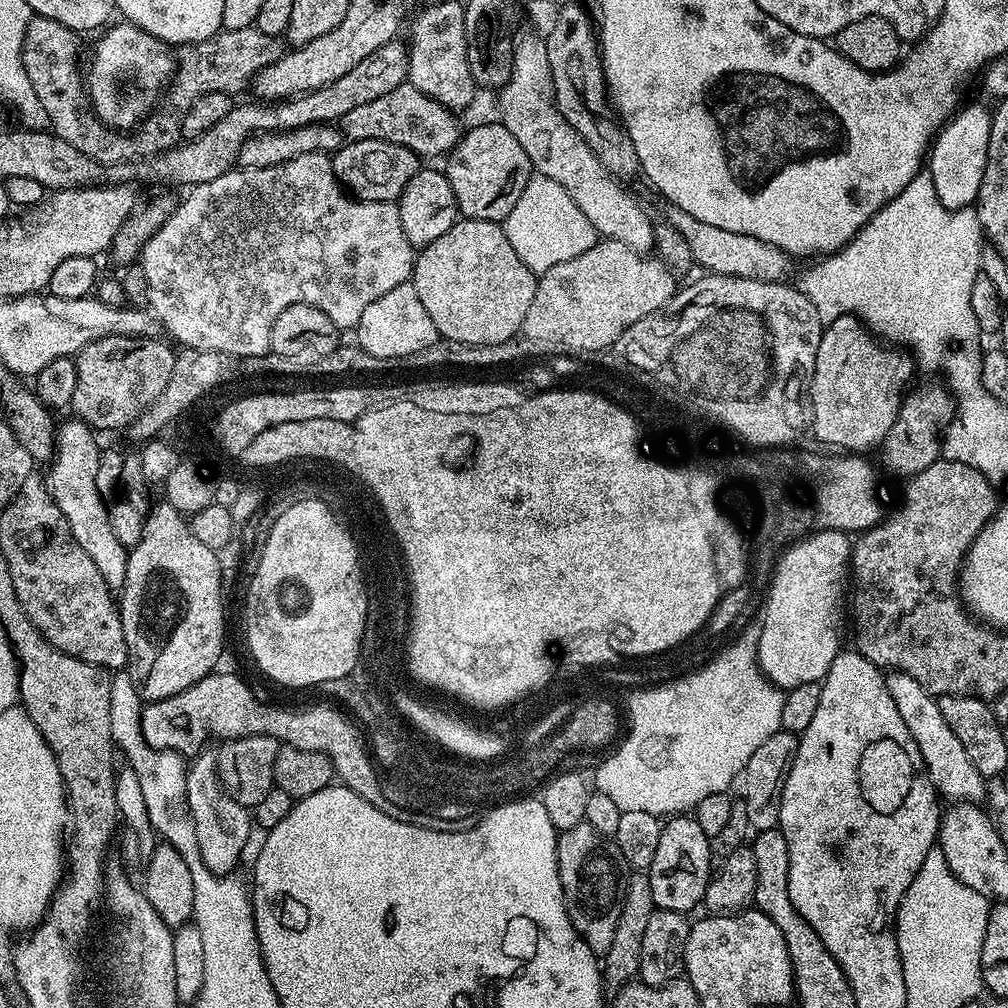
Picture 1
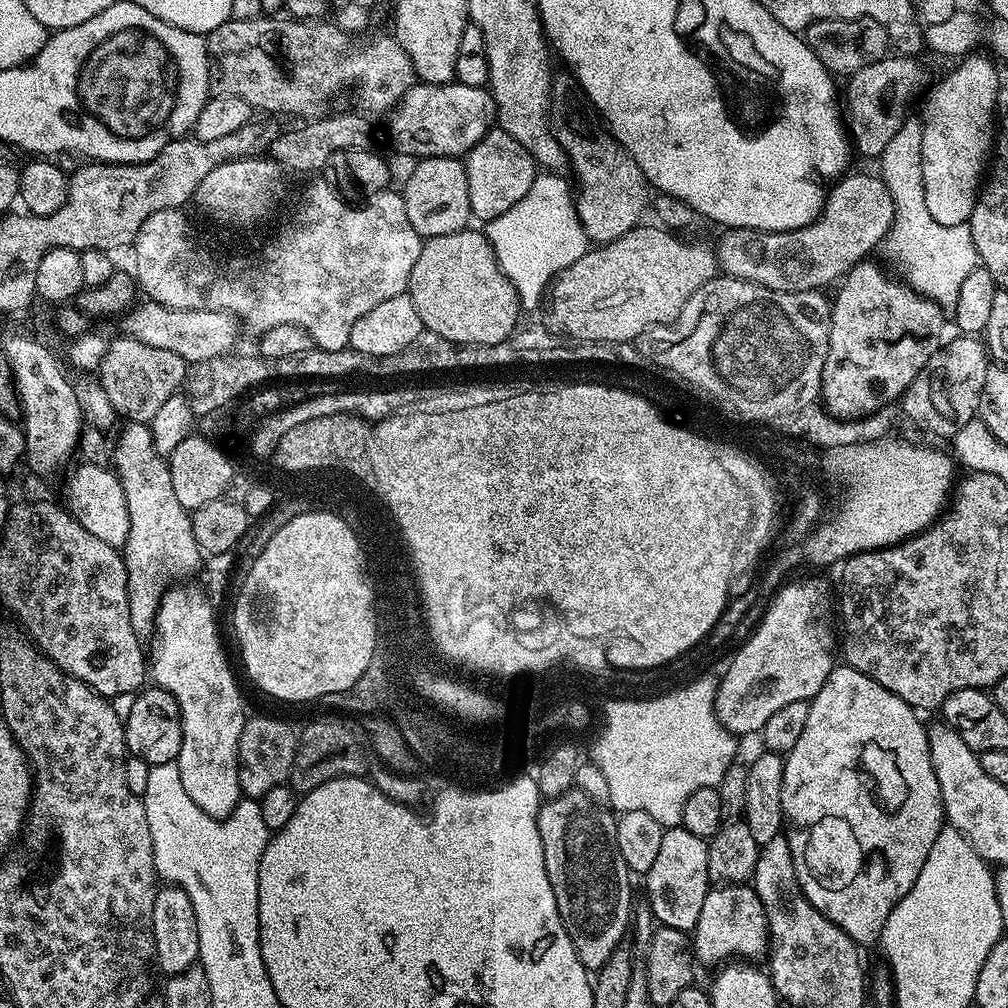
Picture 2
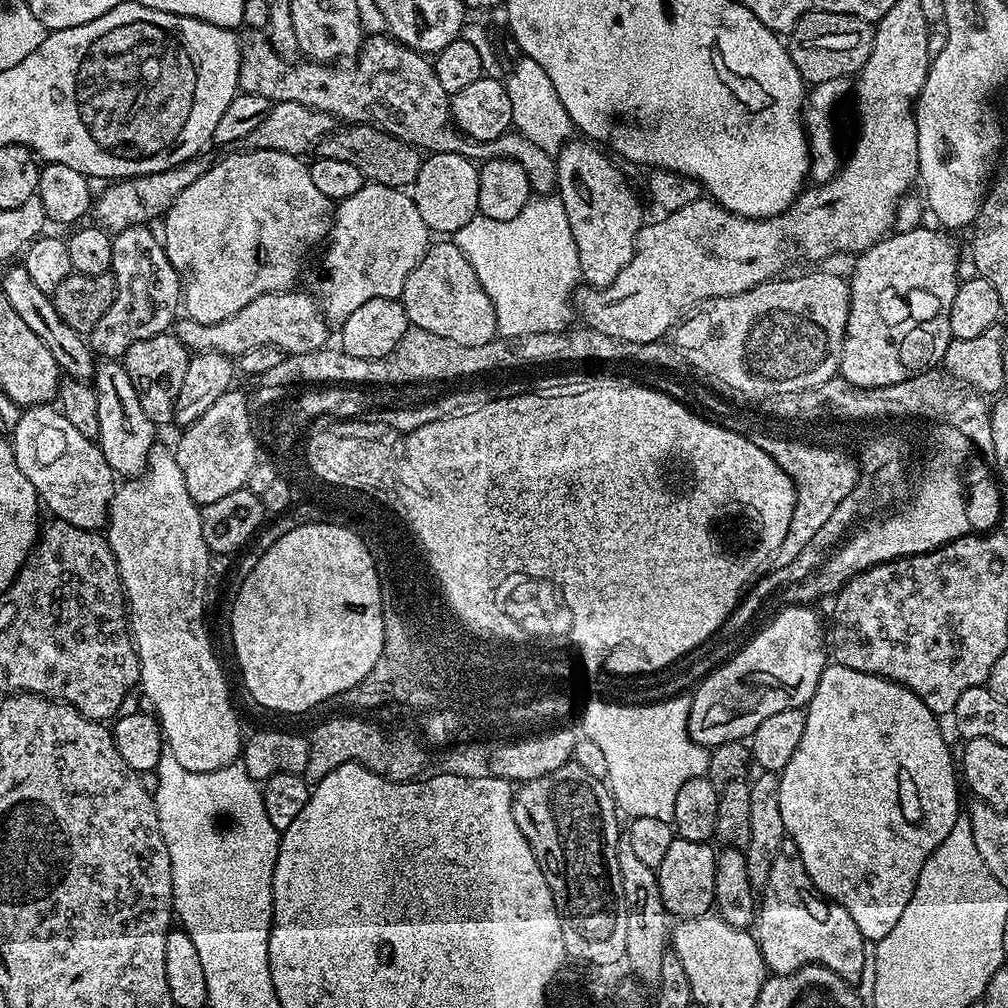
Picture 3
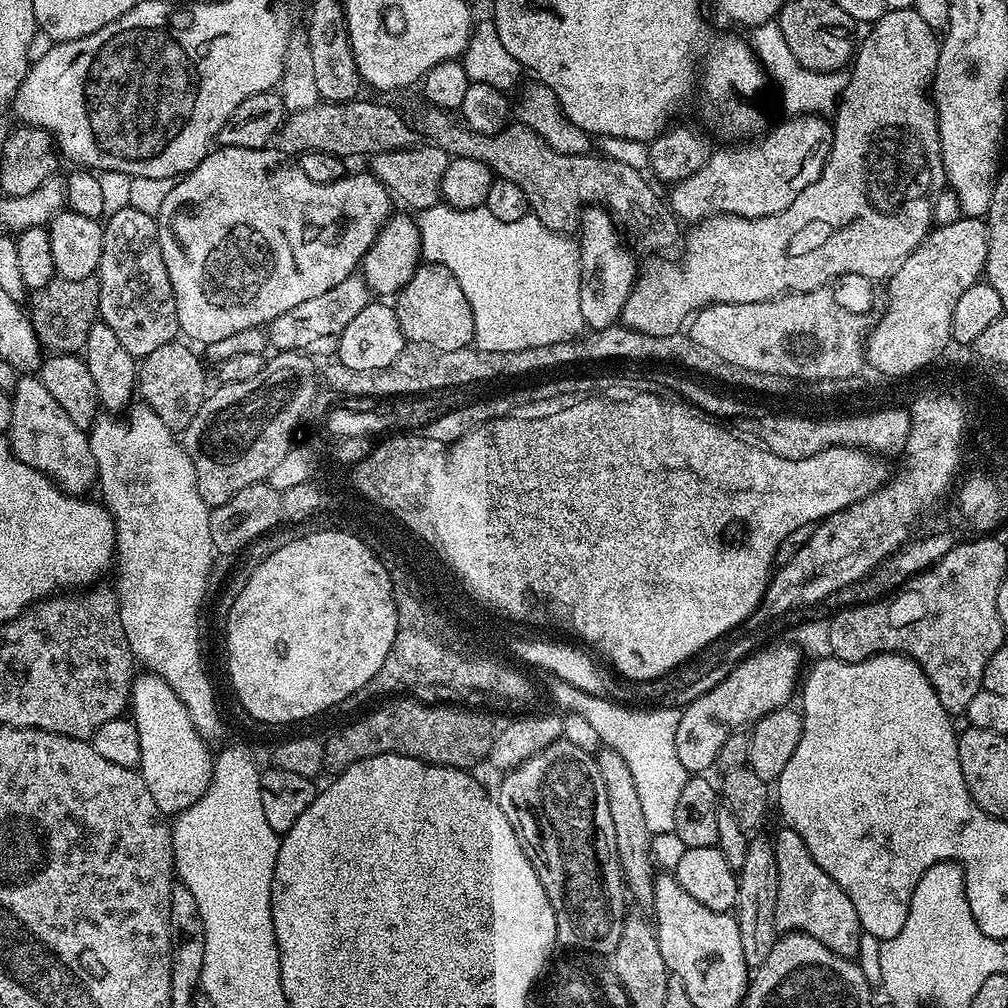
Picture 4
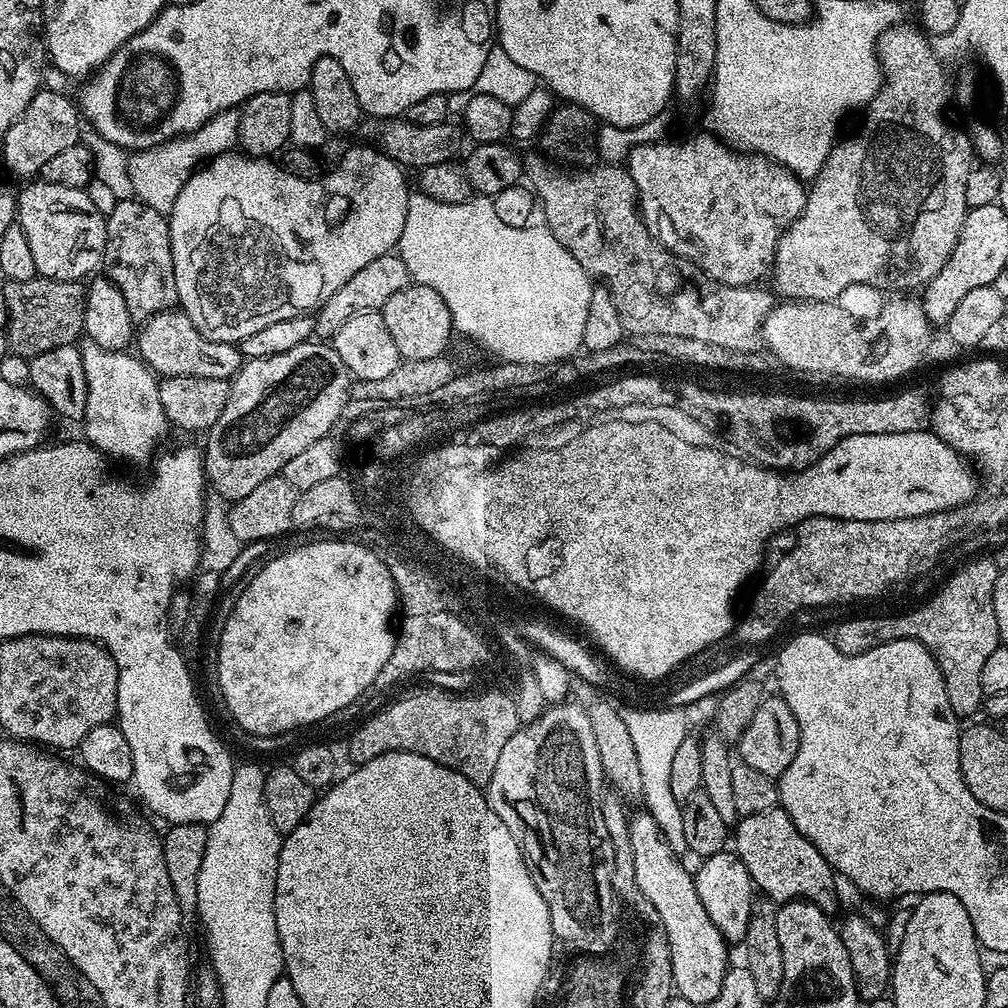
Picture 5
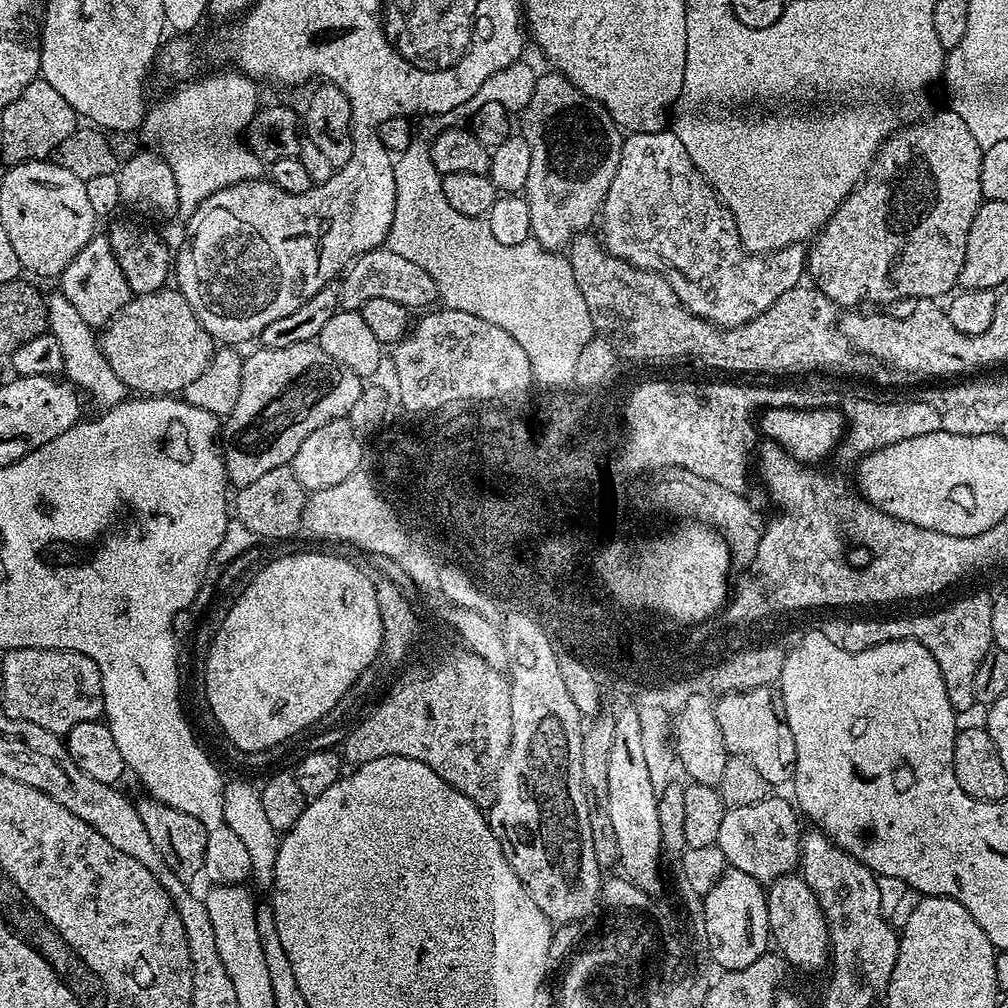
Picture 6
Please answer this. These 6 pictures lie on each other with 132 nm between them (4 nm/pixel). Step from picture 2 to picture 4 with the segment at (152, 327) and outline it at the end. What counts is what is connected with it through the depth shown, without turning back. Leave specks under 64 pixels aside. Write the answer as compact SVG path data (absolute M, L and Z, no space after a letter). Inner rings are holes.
M363 275L348 276L346 282L338 282L334 290L326 290L326 294L309 298L294 306L294 310L286 310L286 314L274 318L266 328L271 347L281 352L302 352L313 358L331 357L342 338L342 330L346 330L346 325L369 303L370 289Z

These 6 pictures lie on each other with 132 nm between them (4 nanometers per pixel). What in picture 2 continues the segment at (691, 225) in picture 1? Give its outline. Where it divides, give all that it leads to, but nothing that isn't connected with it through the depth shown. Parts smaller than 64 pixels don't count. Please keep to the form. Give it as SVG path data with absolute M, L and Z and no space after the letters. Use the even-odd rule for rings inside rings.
M853 174L845 175L843 178L835 181L831 185L827 200L824 201L824 209L821 210L819 216L814 222L810 222L806 226L802 226L798 230L786 230L785 232L763 232L762 230L754 230L753 228L730 228L721 231L719 234L720 241L714 244L716 253L716 263L719 271L726 276L732 276L736 280L745 280L751 284L757 284L763 288L769 288L775 292L814 292L817 290L827 289L827 284L835 285L837 281L848 275L849 270L856 264L867 261L868 256L875 248L879 249L883 243L884 237L888 235L889 228L893 224L893 198L890 197L890 192L886 189L884 181L879 175L872 176L852 176Z

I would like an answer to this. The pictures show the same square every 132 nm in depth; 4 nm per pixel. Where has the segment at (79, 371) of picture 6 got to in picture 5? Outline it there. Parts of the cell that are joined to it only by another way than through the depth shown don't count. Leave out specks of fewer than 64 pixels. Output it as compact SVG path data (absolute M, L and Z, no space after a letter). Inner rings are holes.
M93 340L79 345L86 370L86 414L82 421L83 439L105 457L144 464L157 455L160 439L170 432L166 410L162 410L160 380L155 372L131 351L102 350Z

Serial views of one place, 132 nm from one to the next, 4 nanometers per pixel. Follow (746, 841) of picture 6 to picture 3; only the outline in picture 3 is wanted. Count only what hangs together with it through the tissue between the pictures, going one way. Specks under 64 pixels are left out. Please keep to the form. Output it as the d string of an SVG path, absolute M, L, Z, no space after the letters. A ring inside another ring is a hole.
M787 838L782 842L782 850L778 850L778 858L774 858L770 878L764 883L758 911L754 916L754 935L765 969L777 976L785 976L807 964L826 966L826 970L834 970L834 974L849 982L858 981L862 974L866 950L865 938L862 930L858 930L858 922L854 922L854 918L850 918L842 906L826 899L816 889L814 882L810 882L810 874L806 874L806 866L802 866L802 854L798 854L798 846L794 846L794 842Z

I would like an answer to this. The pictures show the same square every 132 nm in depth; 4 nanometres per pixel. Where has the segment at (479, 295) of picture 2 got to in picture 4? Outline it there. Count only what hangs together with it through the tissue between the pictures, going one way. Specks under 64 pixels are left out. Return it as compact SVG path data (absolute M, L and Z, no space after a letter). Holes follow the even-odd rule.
M421 263L416 273L406 282L401 292L394 297L398 326L402 326L405 341L410 344L425 344L438 350L462 350L474 340L474 314L458 278L441 264Z

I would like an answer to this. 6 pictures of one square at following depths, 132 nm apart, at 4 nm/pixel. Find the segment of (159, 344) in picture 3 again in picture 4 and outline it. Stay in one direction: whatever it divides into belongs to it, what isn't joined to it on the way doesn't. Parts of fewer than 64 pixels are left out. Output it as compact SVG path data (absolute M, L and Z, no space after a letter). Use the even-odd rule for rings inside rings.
M173 342L161 346L141 359L138 364L138 392L143 403L166 422L173 432L180 434L187 428L188 423L198 414L205 396L209 395L208 376L204 373L205 361L196 357L196 352L187 343Z

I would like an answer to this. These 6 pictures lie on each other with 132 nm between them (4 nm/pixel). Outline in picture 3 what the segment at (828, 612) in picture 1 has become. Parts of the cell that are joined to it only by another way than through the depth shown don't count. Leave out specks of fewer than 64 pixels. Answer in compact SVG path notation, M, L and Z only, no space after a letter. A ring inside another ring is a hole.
M793 604L781 609L745 648L744 645L737 647L736 651L705 680L701 680L691 693L688 733L690 738L703 748L711 750L726 742L751 737L752 732L762 726L765 718L771 718L782 710L804 708L810 702L814 690L818 690L818 682L830 660L826 651L826 628L820 625L820 616L815 607Z

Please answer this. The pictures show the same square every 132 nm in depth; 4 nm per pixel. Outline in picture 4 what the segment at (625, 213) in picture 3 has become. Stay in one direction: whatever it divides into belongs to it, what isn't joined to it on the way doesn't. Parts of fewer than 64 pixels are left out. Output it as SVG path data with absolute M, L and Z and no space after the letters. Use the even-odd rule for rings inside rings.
M589 206L578 217L578 247L580 250L580 293L578 294L578 306L582 309L582 318L589 329L609 328L620 320L622 310L626 306L626 298L630 298L630 290L636 283L638 275L638 263L632 258L627 243L620 244L622 232L607 208Z

